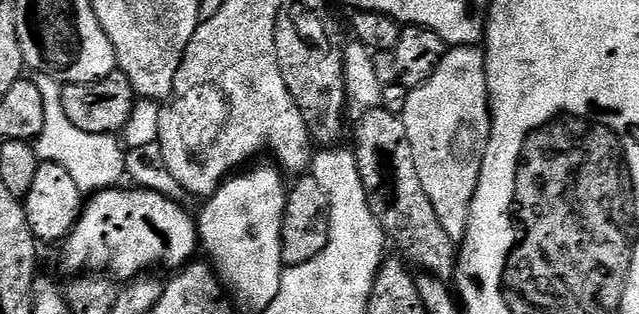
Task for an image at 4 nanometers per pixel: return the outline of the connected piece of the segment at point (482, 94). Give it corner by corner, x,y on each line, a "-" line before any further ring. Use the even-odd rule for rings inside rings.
476,46
449,47
432,77
407,95
402,119
414,150
418,178
422,178
422,190
426,190
426,198
430,198
446,234
453,242
463,241
492,133
483,51

